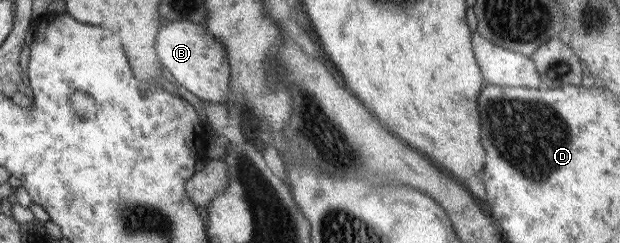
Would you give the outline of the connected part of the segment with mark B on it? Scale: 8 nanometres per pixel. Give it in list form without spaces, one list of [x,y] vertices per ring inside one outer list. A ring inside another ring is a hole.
[[[178,20],[164,25],[157,32],[153,47],[162,66],[184,90],[188,90],[196,98],[223,105],[231,98],[230,67],[226,49],[203,24]]]

